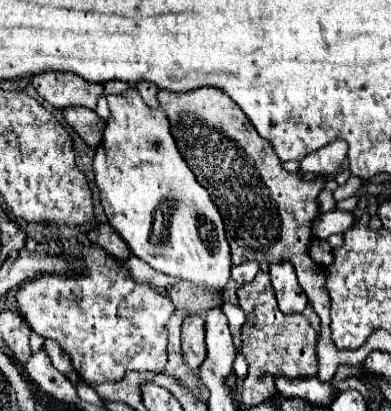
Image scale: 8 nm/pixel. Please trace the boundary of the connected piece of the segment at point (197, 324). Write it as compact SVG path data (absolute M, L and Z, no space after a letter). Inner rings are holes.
M187 316L181 324L181 354L191 370L197 370L205 360L205 320Z

